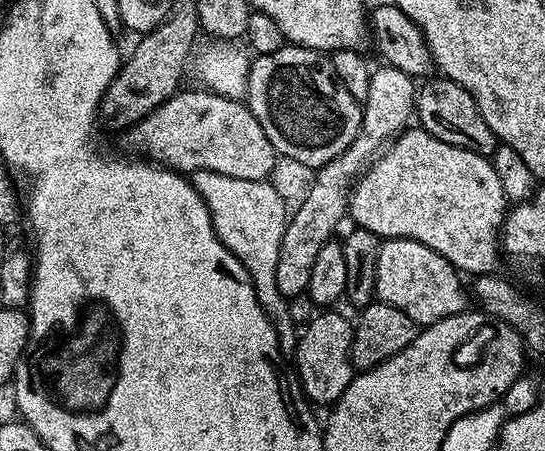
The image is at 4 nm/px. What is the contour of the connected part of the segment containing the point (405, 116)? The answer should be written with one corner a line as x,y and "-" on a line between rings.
382,67
375,69
369,79
369,91
362,102
363,122
359,134
349,143
341,155
317,170
315,181
309,187
308,195
295,213
290,214
285,235
281,239
281,255
277,255
277,285
288,299
303,297
309,287
309,274
317,260
317,251
336,236
335,228
349,213
349,190
367,170
367,166
379,156
381,150
392,139
399,136
412,124
416,116
416,82
399,69

